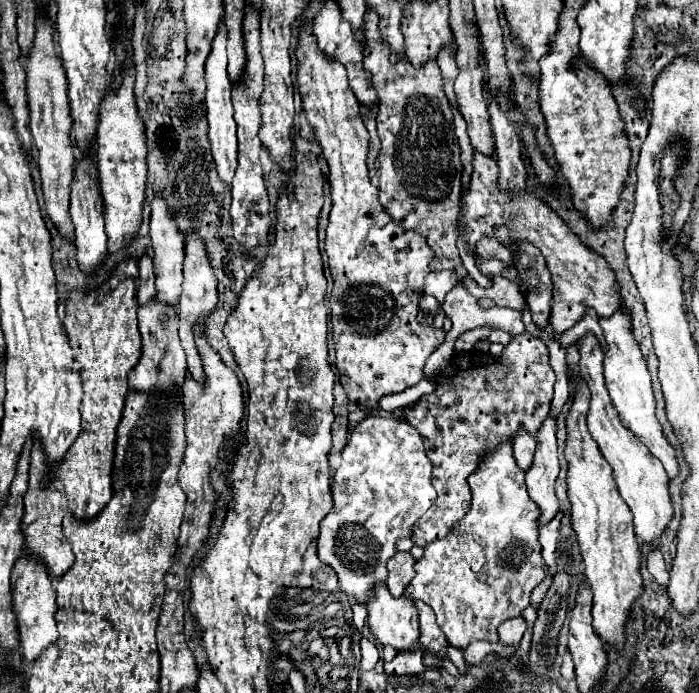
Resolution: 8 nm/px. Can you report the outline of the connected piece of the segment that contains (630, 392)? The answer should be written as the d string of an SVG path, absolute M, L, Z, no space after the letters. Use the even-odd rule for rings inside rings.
M621 308L611 318L601 318L599 324L601 324L605 340L607 340L607 352L605 352L605 362L603 362L605 384L607 384L611 400L613 400L613 406L619 414L619 420L625 428L629 428L629 432L633 432L633 436L637 436L649 448L649 452L655 458L661 460L669 480L673 480L675 476L679 476L681 468L677 462L675 448L665 438L663 428L655 416L655 396L653 396L651 376L647 370L647 362L631 334L631 312L627 308Z

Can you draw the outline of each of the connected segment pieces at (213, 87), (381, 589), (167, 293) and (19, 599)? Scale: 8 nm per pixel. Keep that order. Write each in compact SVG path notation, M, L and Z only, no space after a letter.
M221 24L205 64L205 82L207 82L205 104L207 104L207 122L209 122L209 142L211 142L213 160L217 164L217 174L223 184L231 184L233 172L237 170L237 136L235 136L235 120L233 120L233 104L231 104L231 80L227 76L225 44L227 44L227 32L225 32L225 24Z
M385 582L377 584L375 598L367 606L369 628L375 640L383 646L393 646L397 652L411 652L419 640L417 610L405 596L393 598Z
M155 198L151 202L151 226L149 226L149 236L151 236L151 248L153 248L153 268L155 268L155 288L157 294L155 298L163 304L177 306L179 296L181 296L181 282L183 282L183 258L185 258L185 242L177 230L175 220L169 216L171 212L167 210L165 202L161 198Z
M23 554L11 572L11 592L13 592L13 612L17 616L17 630L19 630L19 642L25 662L35 662L45 648L55 644L57 640L57 628L55 628L55 590L53 580L45 572L43 564L39 560L33 560L33 556Z

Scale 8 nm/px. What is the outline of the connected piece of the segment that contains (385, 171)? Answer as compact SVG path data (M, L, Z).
M369 12L365 16L365 36L367 44L363 50L365 70L371 72L371 84L377 90L377 132L381 138L381 152L379 160L379 202L385 212L391 212L393 222L401 224L407 230L423 230L429 248L433 248L435 258L431 260L431 272L441 270L455 270L461 262L457 250L457 214L459 214L459 200L461 200L461 178L463 178L463 164L461 164L461 148L459 140L453 132L453 114L449 110L447 96L443 92L443 76L437 62L427 62L423 68L413 68L407 58L397 64L389 62L389 46L381 40L377 30L377 14Z

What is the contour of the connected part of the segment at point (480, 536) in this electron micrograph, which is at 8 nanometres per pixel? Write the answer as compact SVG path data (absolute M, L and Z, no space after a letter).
M511 442L501 444L483 458L481 466L469 476L469 488L473 494L471 510L447 538L425 546L423 558L415 562L415 578L407 586L409 598L423 600L433 608L439 628L447 636L449 644L459 650L465 650L473 640L499 642L499 624L521 616L521 612L529 606L533 588L545 578L545 562L541 558L541 544L537 540L539 508L527 494L525 472L515 464Z

